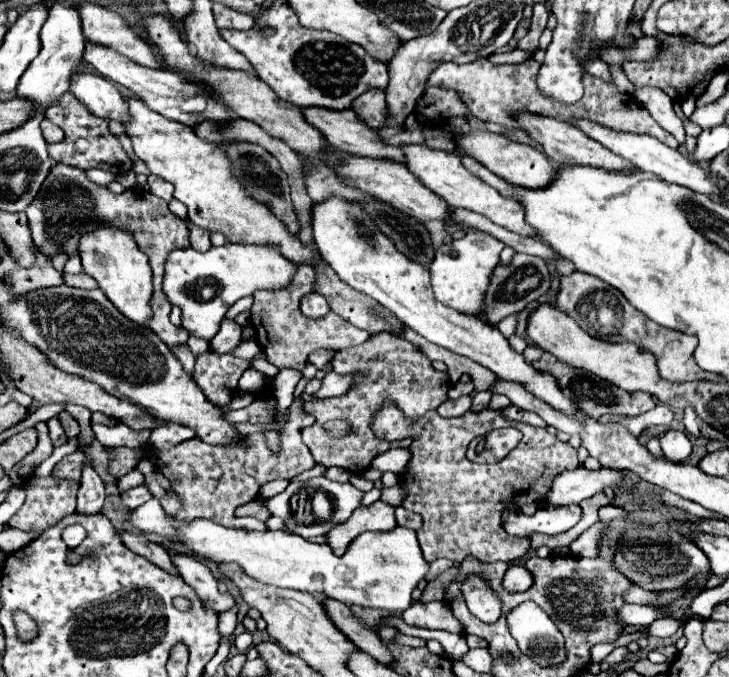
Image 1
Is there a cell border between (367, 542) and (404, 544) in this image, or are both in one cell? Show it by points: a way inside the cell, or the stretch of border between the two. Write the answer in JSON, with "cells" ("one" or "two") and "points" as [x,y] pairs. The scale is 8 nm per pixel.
{"cells":"one","points":[[386,550]]}

